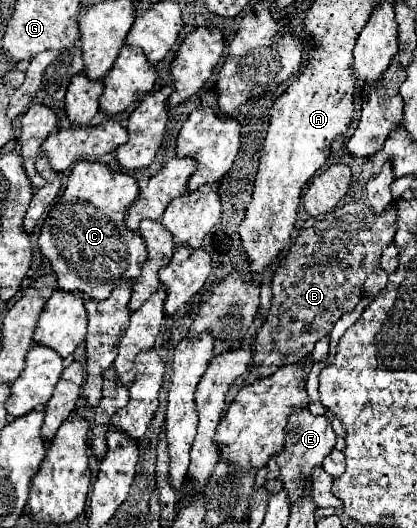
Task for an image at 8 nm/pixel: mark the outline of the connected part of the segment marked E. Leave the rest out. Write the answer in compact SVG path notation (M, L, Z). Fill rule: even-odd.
M308 409L294 411L288 417L288 433L286 433L286 443L284 449L276 455L276 463L280 467L280 481L282 489L288 495L288 503L294 505L296 501L302 501L306 495L310 495L310 475L314 467L322 465L324 457L334 449L336 443L336 433L326 421L326 417L314 417Z

